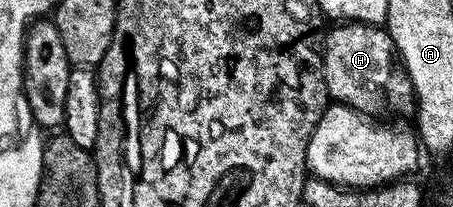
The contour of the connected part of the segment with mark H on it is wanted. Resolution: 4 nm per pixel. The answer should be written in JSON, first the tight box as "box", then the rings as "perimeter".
{"box":[321,22,415,114],"perimeter":[[[343,22],[335,27],[326,33],[321,48],[328,97],[368,114],[383,114],[379,112],[386,108],[412,111],[415,91],[407,71],[397,59],[395,43],[386,27],[354,22]]]}

